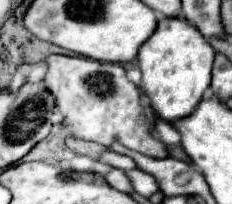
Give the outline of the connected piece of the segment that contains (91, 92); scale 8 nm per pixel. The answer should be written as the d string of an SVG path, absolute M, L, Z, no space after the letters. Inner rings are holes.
M48 56L46 60L50 64L44 78L46 88L56 96L56 106L66 116L72 136L100 142L104 146L114 144L114 140L118 138L122 146L136 150L144 156L168 156L166 146L150 136L154 120L144 114L144 108L140 106L140 90L136 84L126 80L126 72L120 64L96 62L78 56Z

